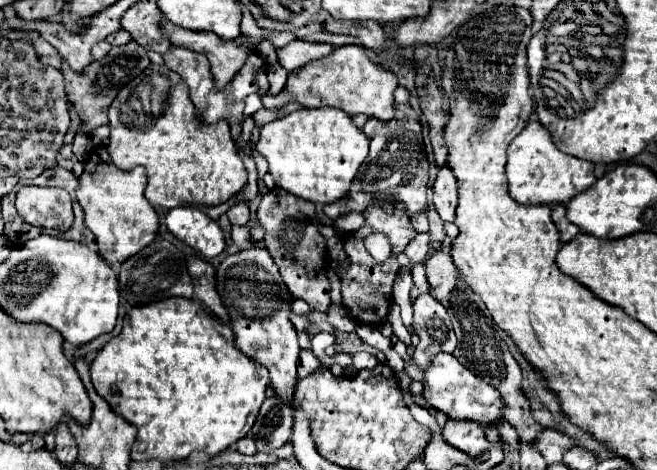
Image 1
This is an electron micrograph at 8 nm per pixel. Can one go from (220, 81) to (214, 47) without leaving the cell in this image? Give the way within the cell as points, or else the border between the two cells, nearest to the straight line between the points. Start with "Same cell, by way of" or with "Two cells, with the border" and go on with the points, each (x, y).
Same cell, by way of (225, 64)

